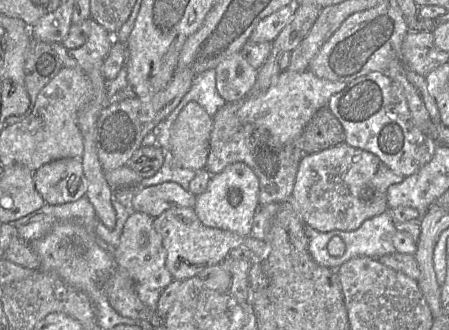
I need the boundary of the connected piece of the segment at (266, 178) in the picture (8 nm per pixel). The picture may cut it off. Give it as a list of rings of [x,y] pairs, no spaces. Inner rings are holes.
[[[226,102],[212,117],[213,127],[205,169],[214,175],[232,163],[245,163],[259,180],[259,206],[288,200],[292,197],[299,163],[287,157],[284,146],[273,145],[272,138],[264,128],[253,124],[240,124],[237,118],[239,102]]]

